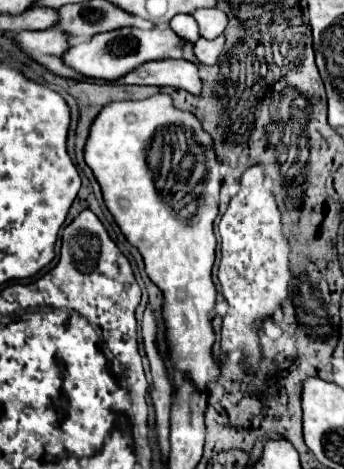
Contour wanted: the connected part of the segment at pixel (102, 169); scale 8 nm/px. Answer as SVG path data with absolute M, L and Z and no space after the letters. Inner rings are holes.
M166 93L152 95L144 101L120 101L120 103L108 103L108 107L102 107L96 119L92 121L92 127L88 131L88 139L84 145L84 161L94 171L96 181L102 187L104 203L112 217L116 219L118 227L122 229L124 237L142 253L146 273L148 277L162 289L164 293L164 321L166 321L166 339L170 347L170 359L174 367L196 383L200 391L208 391L210 375L208 369L216 367L216 357L212 355L212 343L214 343L214 331L212 331L212 309L216 303L216 287L212 283L212 265L214 265L214 251L216 251L216 237L212 233L212 221L218 215L218 195L210 193L212 189L220 187L220 175L212 173L210 169L218 169L218 165L208 167L208 183L204 183L208 189L198 199L196 213L188 219L180 219L178 213L172 209L172 205L164 203L164 199L158 193L158 187L152 177L152 169L148 165L148 147L158 131L162 129L202 129L200 121L194 117L194 113L180 111L174 107L172 97Z

